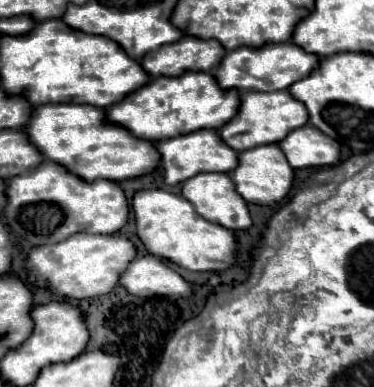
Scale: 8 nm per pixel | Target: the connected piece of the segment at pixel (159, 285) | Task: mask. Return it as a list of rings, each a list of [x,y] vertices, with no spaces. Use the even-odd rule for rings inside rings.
[[[137,256],[119,276],[119,284],[133,296],[191,296],[191,286],[157,256]]]

